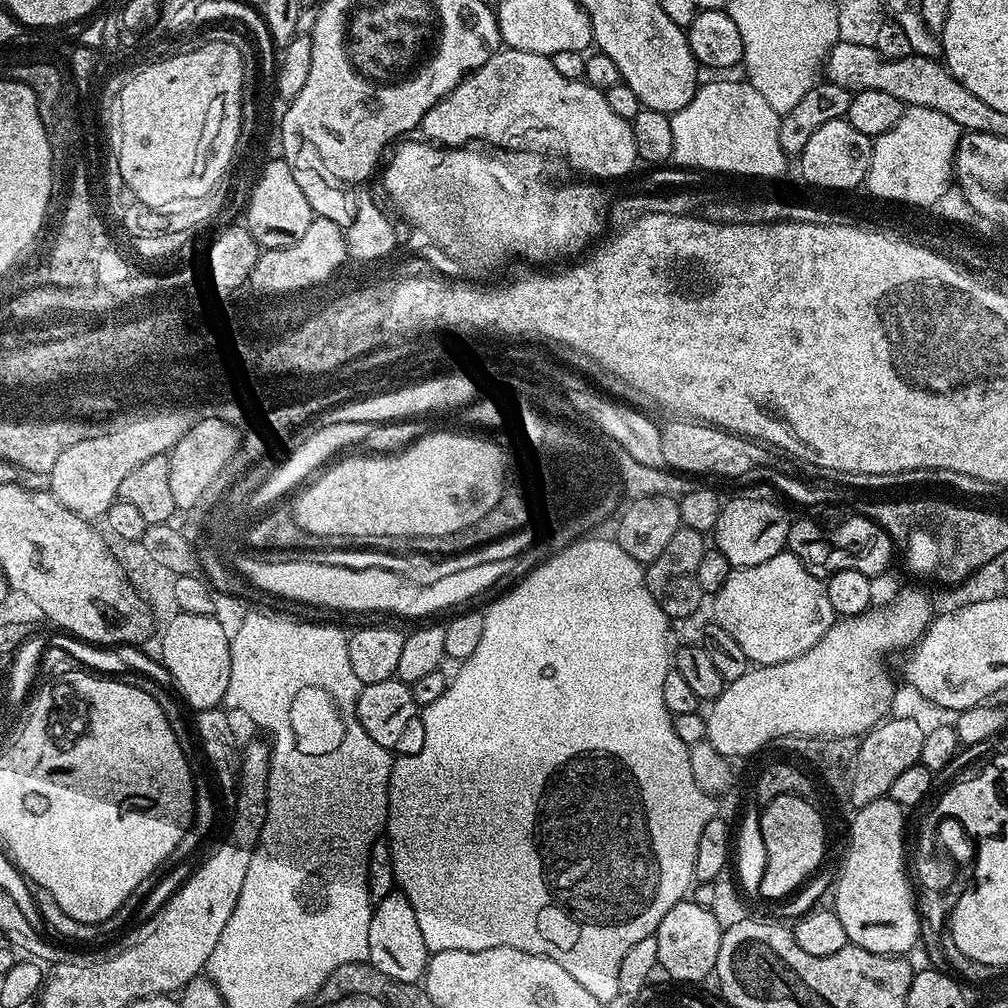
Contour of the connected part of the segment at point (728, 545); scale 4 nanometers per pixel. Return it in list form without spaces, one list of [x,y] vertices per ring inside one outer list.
[[[756,496],[725,499],[721,503],[718,522],[714,529],[715,551],[721,552],[733,568],[758,566],[758,562],[766,562],[766,558],[774,558],[774,554],[785,551],[792,520],[783,508],[785,505],[780,504],[775,504],[772,500],[759,500]]]

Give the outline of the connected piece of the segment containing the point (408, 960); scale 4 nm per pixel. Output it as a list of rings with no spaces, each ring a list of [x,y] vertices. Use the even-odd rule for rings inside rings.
[[[399,890],[386,894],[386,898],[375,901],[370,918],[370,954],[367,963],[378,969],[386,978],[394,978],[403,984],[423,981],[428,968],[430,953],[422,938],[422,929],[418,927],[418,918],[410,898]]]

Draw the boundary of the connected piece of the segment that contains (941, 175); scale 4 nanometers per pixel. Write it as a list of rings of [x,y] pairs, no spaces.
[[[926,106],[905,107],[896,125],[873,139],[866,188],[880,202],[909,200],[925,204],[941,199],[942,194],[947,193],[944,191],[948,188],[948,180],[950,184],[961,135],[962,129],[950,122],[946,114],[938,114],[938,110]]]

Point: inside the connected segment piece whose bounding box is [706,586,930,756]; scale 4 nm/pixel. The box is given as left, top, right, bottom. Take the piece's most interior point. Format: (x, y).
(839, 687)

